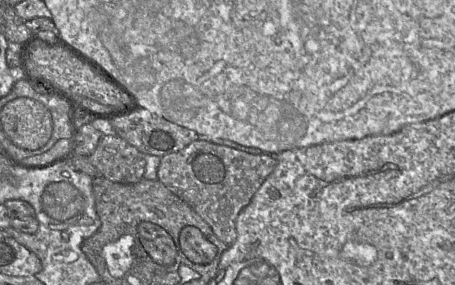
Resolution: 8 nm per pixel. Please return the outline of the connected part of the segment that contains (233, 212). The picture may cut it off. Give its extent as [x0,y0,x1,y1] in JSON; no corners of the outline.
[157,139,276,246]

